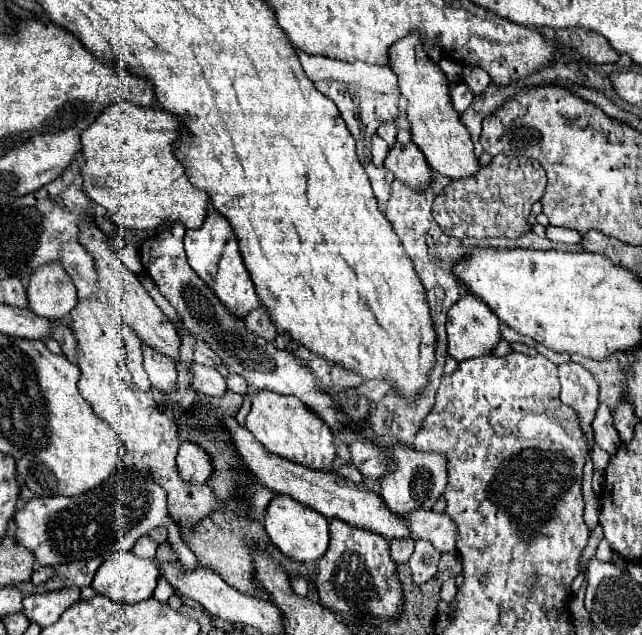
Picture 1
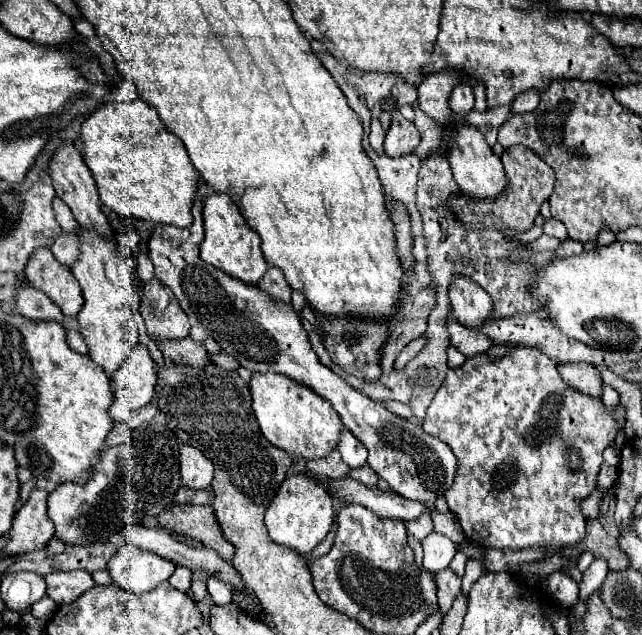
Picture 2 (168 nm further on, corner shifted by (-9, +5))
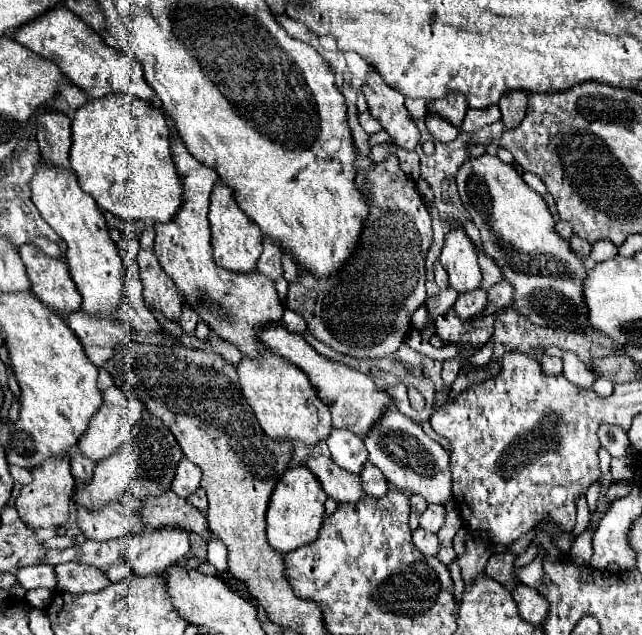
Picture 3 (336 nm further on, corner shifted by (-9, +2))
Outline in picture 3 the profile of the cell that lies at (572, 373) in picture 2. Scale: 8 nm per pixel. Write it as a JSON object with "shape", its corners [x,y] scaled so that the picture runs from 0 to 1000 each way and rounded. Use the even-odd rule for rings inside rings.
{"shape":[[[843,562],[843,575],[846,575],[846,584],[852,584],[855,591],[874,591],[877,587],[877,572],[874,572],[874,562]]]}

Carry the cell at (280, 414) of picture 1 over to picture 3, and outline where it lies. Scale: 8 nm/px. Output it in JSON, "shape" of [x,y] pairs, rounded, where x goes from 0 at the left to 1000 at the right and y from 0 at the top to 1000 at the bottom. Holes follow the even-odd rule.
{"shape":[[[413,556],[407,565],[379,565],[369,575],[372,587],[372,606],[375,616],[397,647],[397,657],[407,669],[407,676],[431,694],[469,694],[478,704],[491,704],[500,694],[509,691],[516,682],[516,650],[509,638],[497,628],[497,619],[478,597],[466,578],[456,572],[447,572],[447,565],[435,559]]]}

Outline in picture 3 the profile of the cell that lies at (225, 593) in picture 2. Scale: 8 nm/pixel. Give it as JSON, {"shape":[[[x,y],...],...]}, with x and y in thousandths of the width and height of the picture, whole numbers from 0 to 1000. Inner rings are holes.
{"shape":[[[329,843],[329,855],[322,858],[322,883],[335,893],[335,906],[344,906],[347,899],[354,899],[354,861],[344,855],[344,849],[338,849],[335,843]]]}

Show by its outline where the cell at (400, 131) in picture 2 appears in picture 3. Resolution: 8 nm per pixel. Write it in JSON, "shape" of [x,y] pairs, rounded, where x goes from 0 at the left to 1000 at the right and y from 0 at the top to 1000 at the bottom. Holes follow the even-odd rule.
{"shape":[[[581,106],[572,131],[565,134],[565,150],[578,181],[609,213],[612,225],[625,235],[643,238],[653,225],[653,203],[628,165],[631,153],[606,137]]]}

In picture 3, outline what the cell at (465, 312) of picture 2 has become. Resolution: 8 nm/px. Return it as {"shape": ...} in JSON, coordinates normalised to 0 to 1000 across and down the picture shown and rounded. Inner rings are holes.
{"shape":[[[715,357],[693,370],[687,417],[699,430],[699,452],[715,465],[746,455],[749,427],[743,417],[743,392]]]}

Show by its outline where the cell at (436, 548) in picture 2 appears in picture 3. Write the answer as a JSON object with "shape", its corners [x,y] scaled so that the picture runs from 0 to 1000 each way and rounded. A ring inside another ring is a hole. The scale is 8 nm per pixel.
{"shape":[[[650,833],[650,836],[643,839],[643,855],[646,855],[646,861],[650,861],[659,874],[665,874],[665,877],[678,877],[678,874],[684,871],[684,865],[687,865],[681,843],[678,843],[678,839],[665,839],[665,836],[659,836],[659,833]]]}

